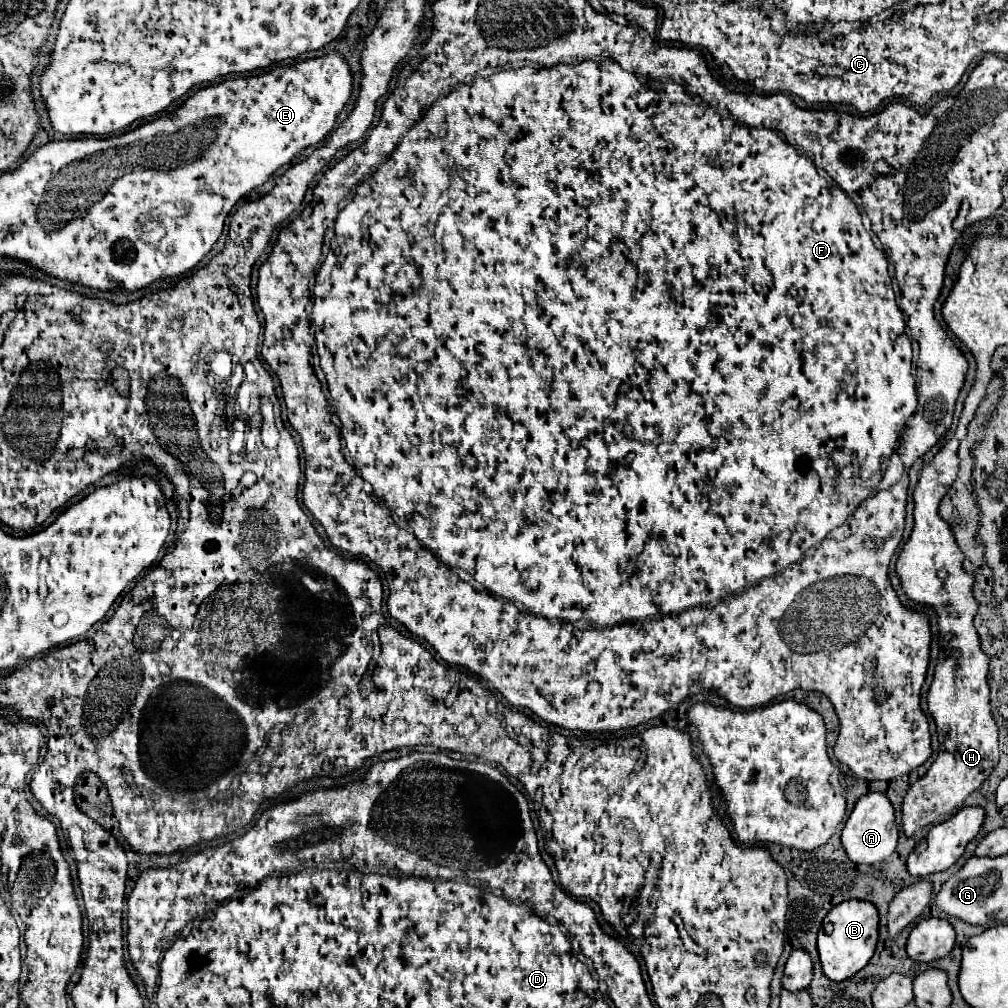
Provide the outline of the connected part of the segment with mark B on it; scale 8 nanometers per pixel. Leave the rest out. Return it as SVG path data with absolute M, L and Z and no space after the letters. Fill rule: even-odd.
M844 901L828 911L818 931L818 953L822 971L832 981L844 981L858 973L874 955L878 945L878 909L870 901Z

